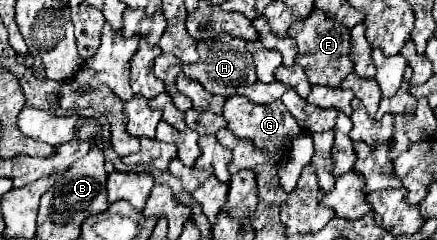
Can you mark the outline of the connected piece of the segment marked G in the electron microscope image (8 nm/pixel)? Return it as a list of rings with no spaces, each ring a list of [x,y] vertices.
[[[233,95],[227,99],[227,103],[223,107],[223,117],[227,121],[227,129],[233,131],[233,135],[251,139],[257,149],[267,149],[267,151],[283,149],[283,147],[291,145],[291,141],[301,133],[299,123],[287,111],[287,107],[283,107],[281,99],[277,99],[269,105],[257,105],[257,103],[251,103],[243,95]]]

